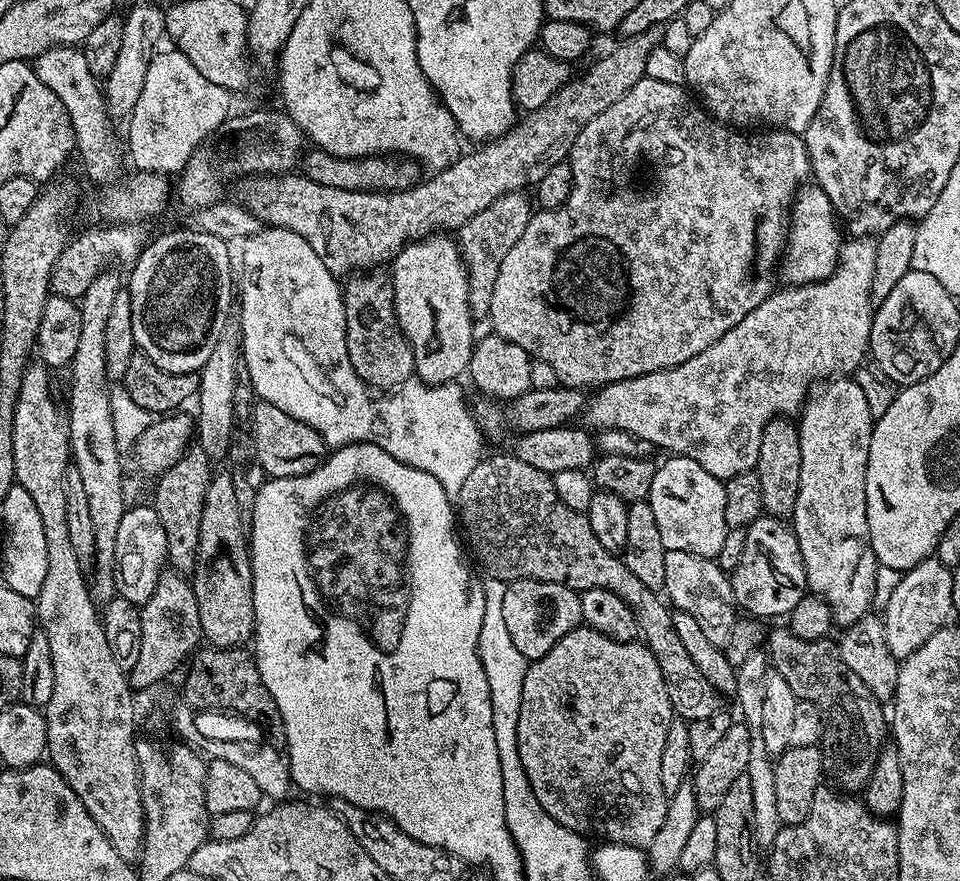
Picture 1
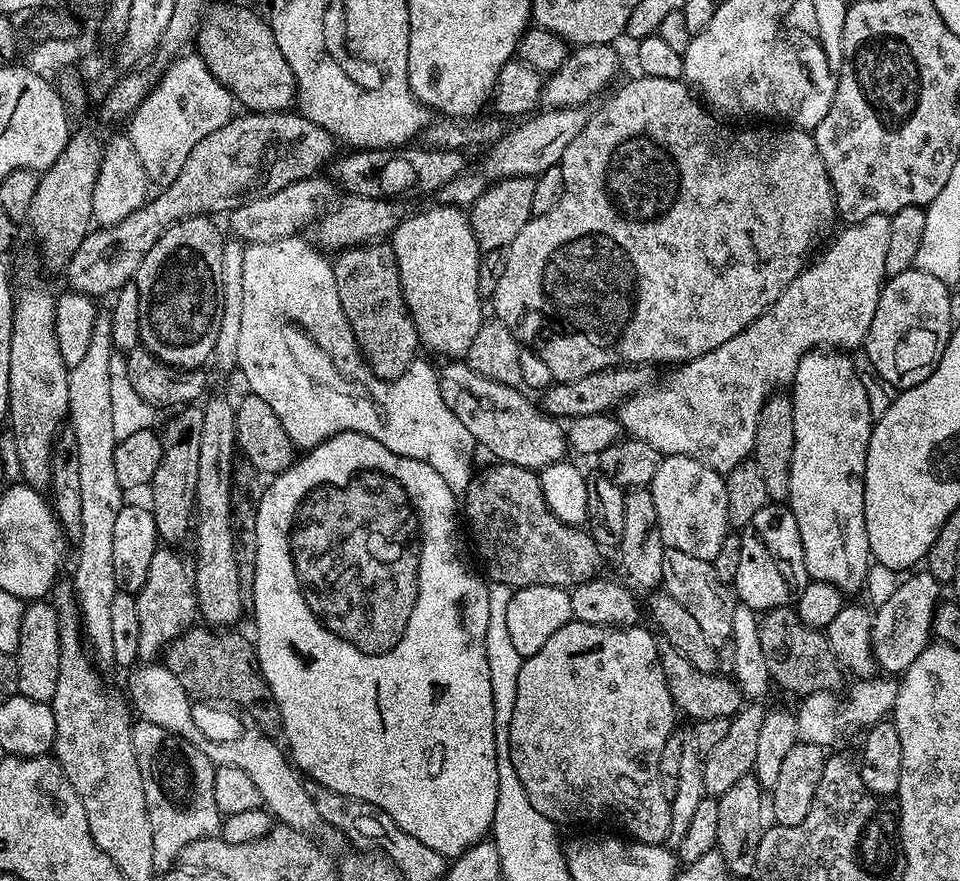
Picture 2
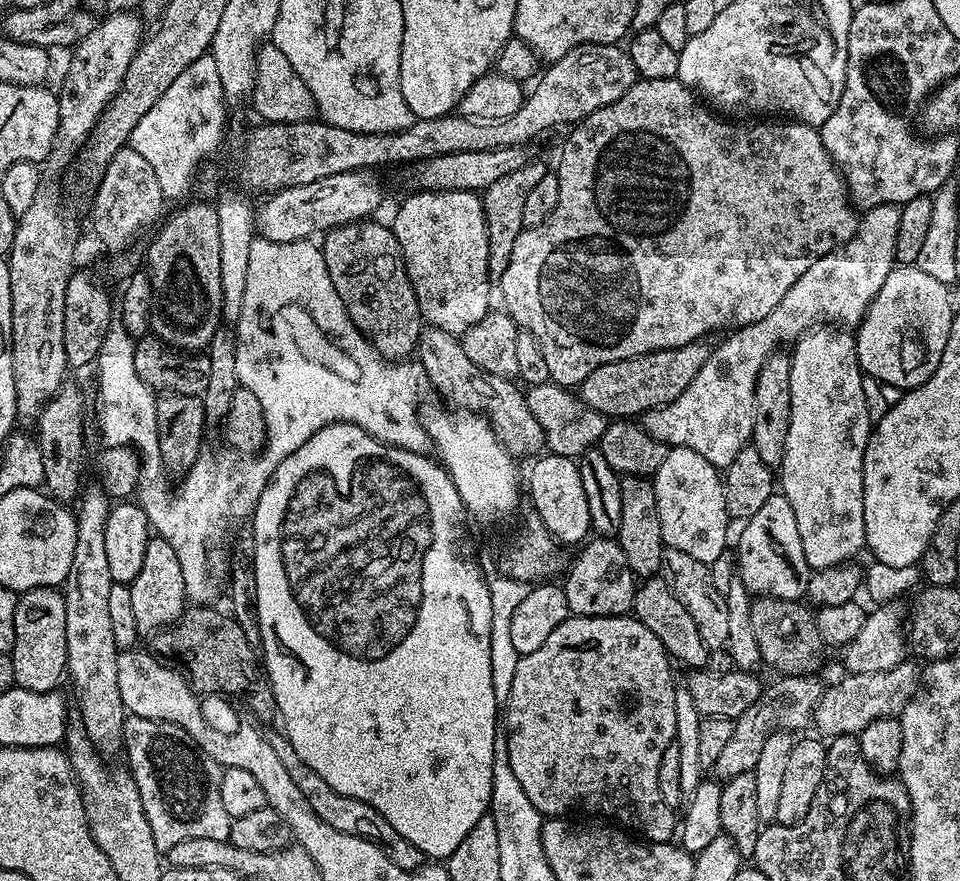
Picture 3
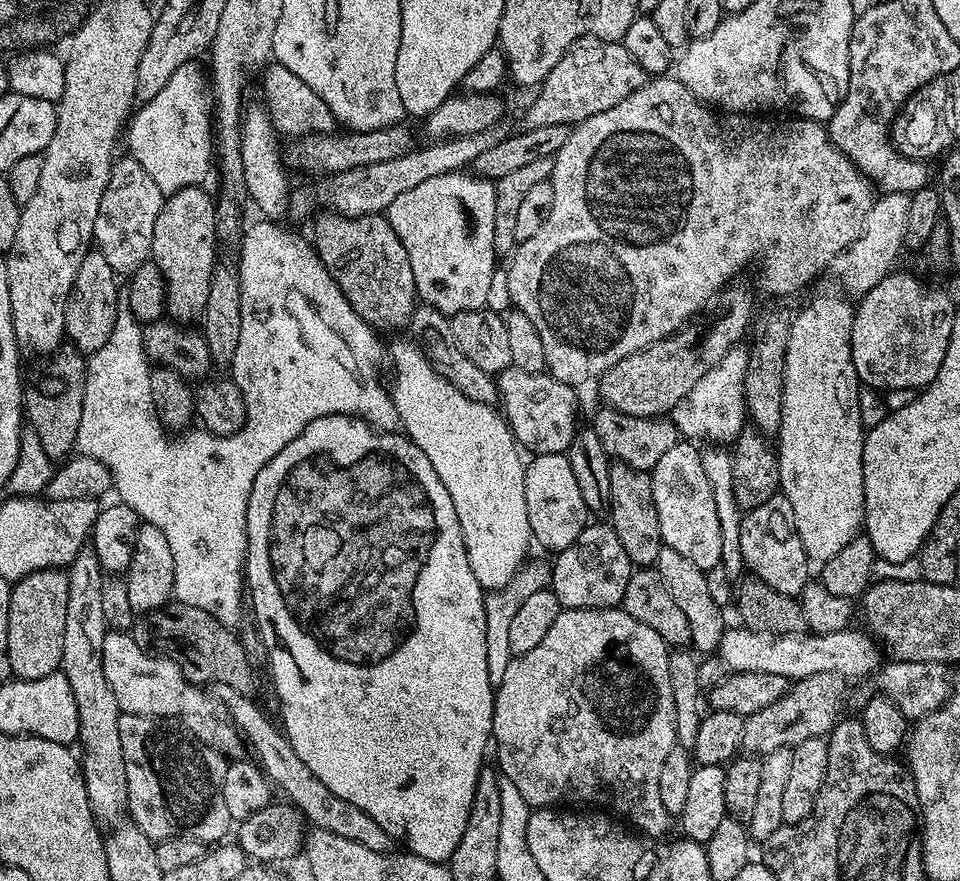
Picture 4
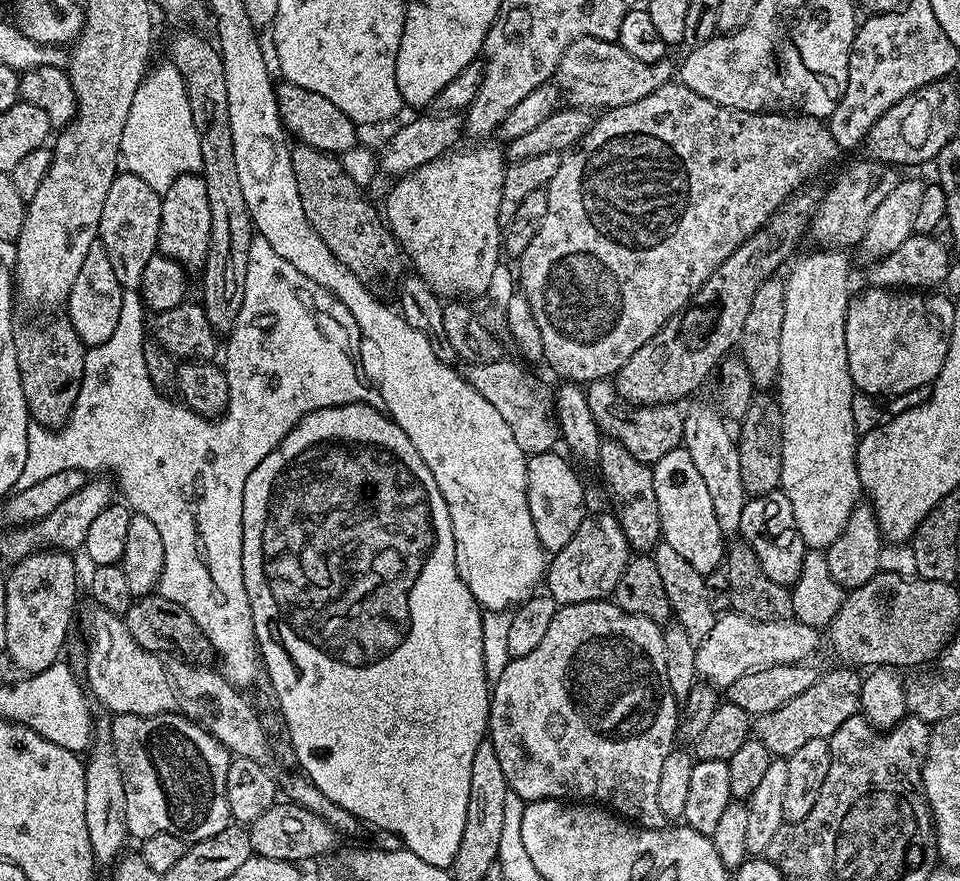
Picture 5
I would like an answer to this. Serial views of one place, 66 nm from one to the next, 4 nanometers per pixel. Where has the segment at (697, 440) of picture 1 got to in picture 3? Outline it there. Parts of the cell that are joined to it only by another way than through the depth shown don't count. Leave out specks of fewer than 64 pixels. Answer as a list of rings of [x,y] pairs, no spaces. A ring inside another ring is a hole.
[[[883,204],[877,208],[867,209],[859,217],[855,236],[851,236],[841,248],[836,248],[830,254],[818,258],[790,290],[782,297],[782,302],[762,318],[762,322],[748,324],[744,328],[729,331],[724,341],[715,349],[709,351],[706,366],[694,374],[694,382],[661,408],[655,408],[644,413],[642,427],[658,442],[673,448],[689,448],[694,454],[702,454],[706,462],[710,462],[717,470],[723,470],[734,462],[738,450],[749,447],[754,426],[754,386],[758,382],[758,370],[762,370],[762,362],[771,352],[777,351],[781,346],[795,345],[804,333],[811,328],[821,326],[839,326],[845,330],[855,329],[862,322],[868,307],[874,302],[874,294],[882,290],[882,282],[890,274],[896,264],[896,243],[898,242],[898,220],[900,208],[895,204]]]

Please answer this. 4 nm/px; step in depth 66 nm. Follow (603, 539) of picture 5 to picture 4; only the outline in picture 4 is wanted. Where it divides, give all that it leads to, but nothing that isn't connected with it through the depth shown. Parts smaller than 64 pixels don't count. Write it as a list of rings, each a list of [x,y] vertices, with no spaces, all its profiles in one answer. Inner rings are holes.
[[[590,522],[578,534],[576,543],[566,546],[566,550],[555,553],[552,564],[552,593],[558,598],[561,609],[573,608],[619,608],[624,603],[626,582],[630,582],[634,566],[618,542],[611,523]]]

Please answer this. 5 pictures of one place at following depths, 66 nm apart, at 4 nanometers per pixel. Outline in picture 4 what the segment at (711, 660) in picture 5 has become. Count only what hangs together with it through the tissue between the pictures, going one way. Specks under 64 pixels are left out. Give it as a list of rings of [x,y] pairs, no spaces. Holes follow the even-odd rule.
[[[743,626],[729,627],[720,642],[718,656],[732,672],[765,672],[788,677],[795,682],[810,674],[833,672],[845,678],[868,676],[881,667],[882,652],[871,635],[863,631],[805,634],[803,631],[772,634],[752,632]]]

